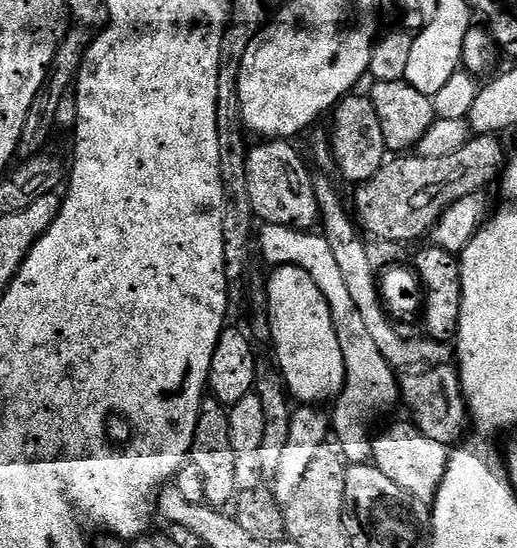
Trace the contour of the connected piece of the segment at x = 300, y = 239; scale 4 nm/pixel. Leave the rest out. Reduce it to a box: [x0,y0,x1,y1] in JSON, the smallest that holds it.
[258,225,401,466]

